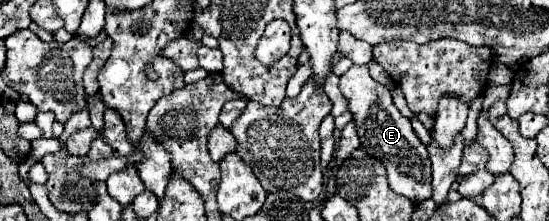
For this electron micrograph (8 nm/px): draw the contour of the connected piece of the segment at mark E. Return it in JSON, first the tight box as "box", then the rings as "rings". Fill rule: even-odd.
{"box":[340,65,432,203],"rings":[[[352,65],[340,77],[340,91],[348,99],[348,111],[354,117],[362,149],[386,167],[390,189],[398,195],[408,197],[412,203],[428,199],[432,179],[428,149],[416,137],[410,119],[406,119],[394,105],[390,91],[370,77],[368,65]]]}

